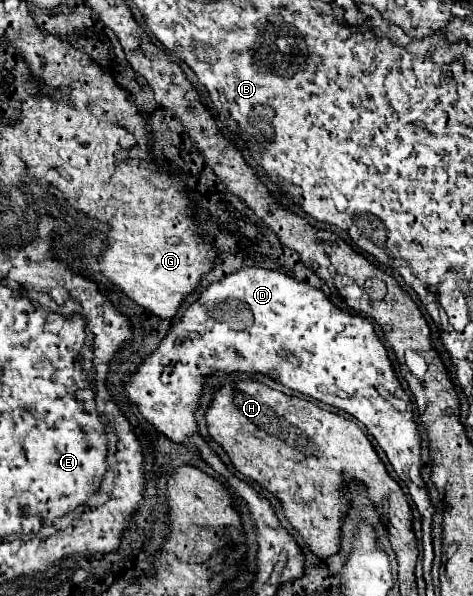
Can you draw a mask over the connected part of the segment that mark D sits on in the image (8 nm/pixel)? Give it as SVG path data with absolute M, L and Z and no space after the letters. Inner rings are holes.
M255 266L225 274L199 294L157 350L127 376L123 388L141 416L163 436L177 444L195 446L215 472L229 472L199 436L193 414L203 378L215 370L225 374L261 372L291 390L349 412L365 424L385 450L397 476L407 484L413 502L429 502L419 474L421 438L413 422L411 400L403 392L387 350L367 318L339 310L321 290L305 282ZM165 366L167 382L161 380ZM381 394L389 394L389 400ZM409 476L413 476L413 482Z

